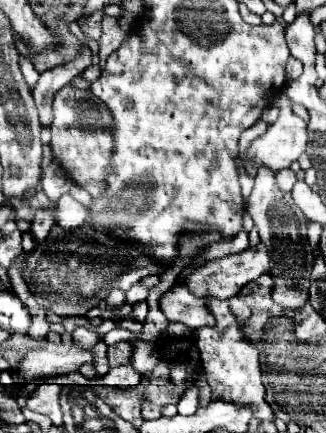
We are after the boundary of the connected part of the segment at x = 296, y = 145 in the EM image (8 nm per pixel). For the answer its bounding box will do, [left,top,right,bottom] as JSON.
[245,94,307,172]

